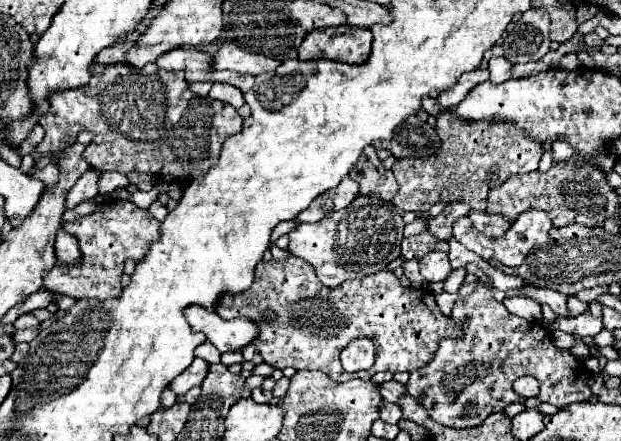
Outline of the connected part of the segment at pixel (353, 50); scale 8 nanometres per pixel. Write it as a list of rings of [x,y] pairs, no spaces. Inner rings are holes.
[[[325,27],[307,33],[299,47],[299,59],[331,59],[361,65],[371,53],[371,31],[363,27]]]

